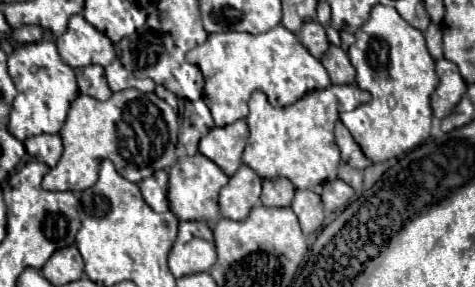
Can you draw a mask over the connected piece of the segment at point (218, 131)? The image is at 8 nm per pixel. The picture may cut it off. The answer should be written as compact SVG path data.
M235 121L225 127L213 127L199 143L199 153L217 163L227 177L231 177L241 165L241 153L249 137L247 123Z

